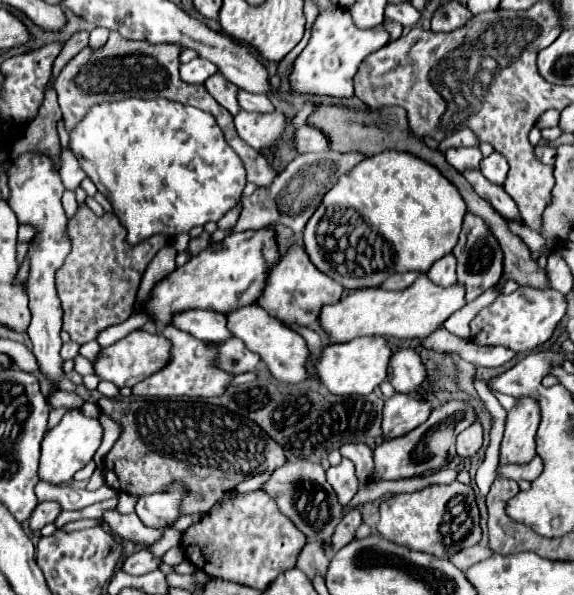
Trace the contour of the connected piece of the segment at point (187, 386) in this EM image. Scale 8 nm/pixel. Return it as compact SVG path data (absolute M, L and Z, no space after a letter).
M166 326L160 334L172 342L170 360L158 372L138 382L132 388L134 396L151 400L159 398L172 401L196 401L222 396L226 392L226 388L234 380L234 374L218 366L218 346L214 342L196 340L192 334L178 330L174 326Z

